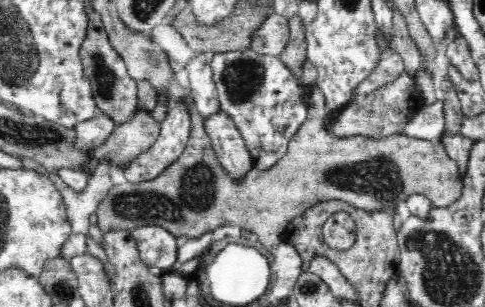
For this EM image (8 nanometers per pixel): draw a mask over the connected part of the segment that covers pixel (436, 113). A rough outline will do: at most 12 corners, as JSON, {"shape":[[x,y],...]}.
{"shape":[[442,100],[423,105],[401,134],[435,142],[446,124]]}

